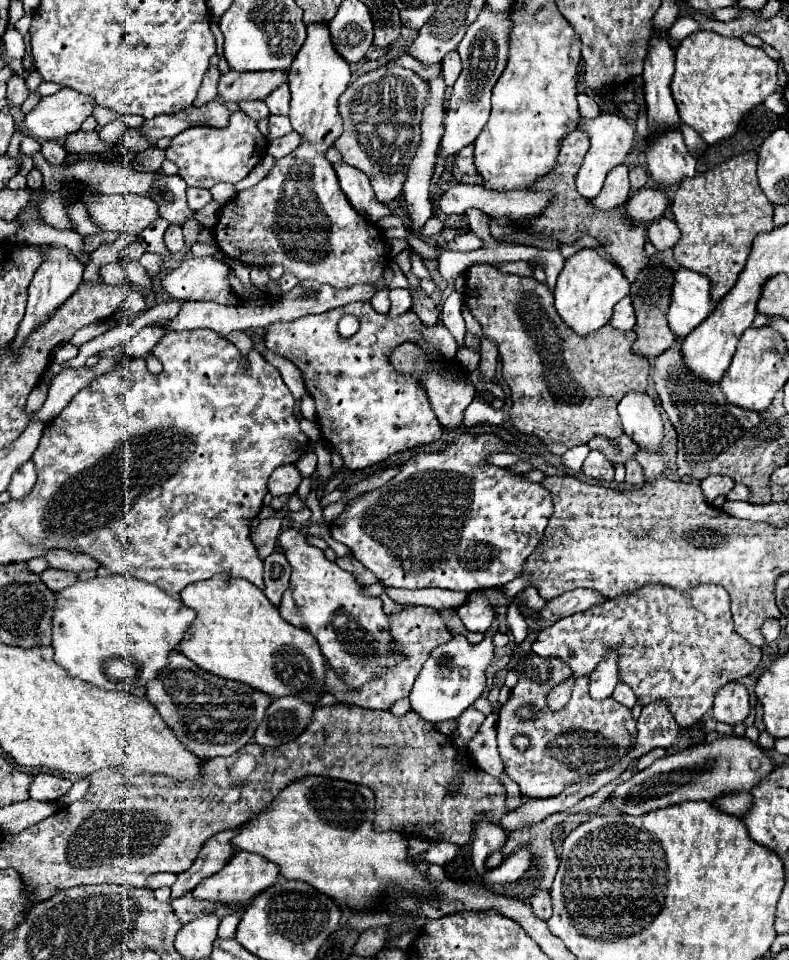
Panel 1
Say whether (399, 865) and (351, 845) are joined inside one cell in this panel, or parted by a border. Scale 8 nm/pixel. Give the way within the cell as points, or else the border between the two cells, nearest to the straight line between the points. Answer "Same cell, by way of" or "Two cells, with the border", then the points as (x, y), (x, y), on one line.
Same cell, by way of (374, 858)

